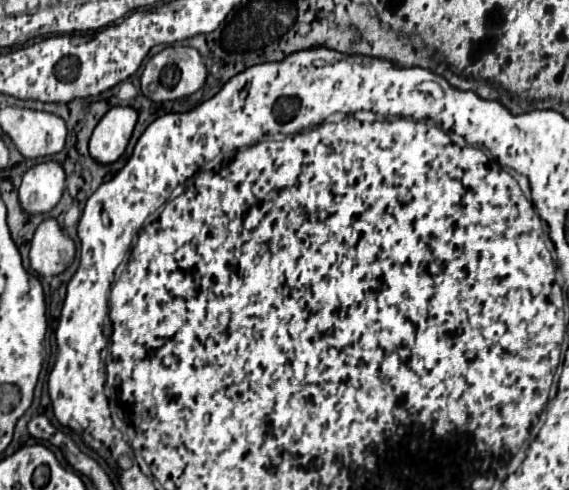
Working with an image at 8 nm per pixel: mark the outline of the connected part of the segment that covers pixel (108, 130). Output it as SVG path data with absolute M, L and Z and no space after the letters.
M115 106L111 108L97 128L93 130L89 142L89 154L97 164L109 166L125 152L131 132L137 122L137 112L129 106Z

